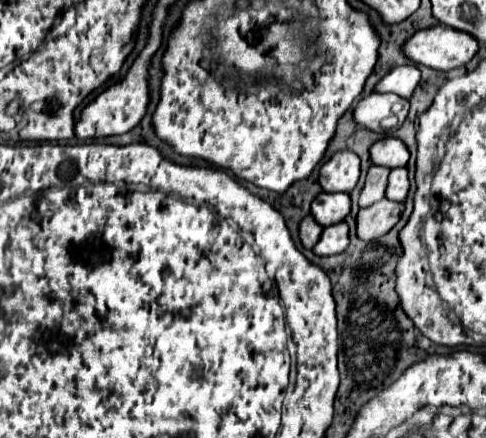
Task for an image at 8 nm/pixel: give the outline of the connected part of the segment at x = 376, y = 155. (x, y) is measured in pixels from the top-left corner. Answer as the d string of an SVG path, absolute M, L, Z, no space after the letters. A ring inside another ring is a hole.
M383 137L371 145L369 157L371 157L373 165L395 169L395 167L407 165L409 151L403 145L403 141L399 141L397 137Z

